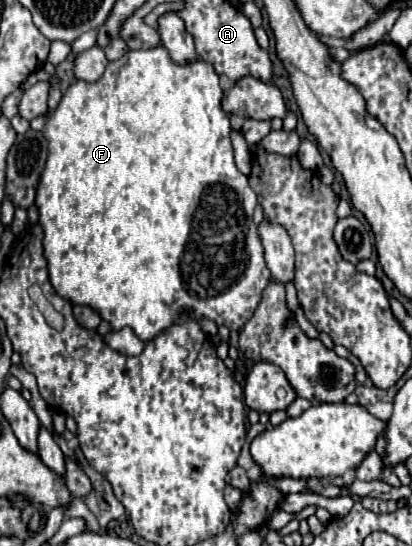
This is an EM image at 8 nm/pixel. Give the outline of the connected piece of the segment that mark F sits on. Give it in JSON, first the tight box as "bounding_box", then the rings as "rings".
{"bounding_box":[35,45,271,341],"rings":[[[163,45],[159,47],[153,47],[153,49],[141,49],[141,51],[129,51],[127,55],[123,55],[123,59],[117,59],[117,61],[111,61],[103,73],[103,77],[95,83],[85,83],[85,81],[75,81],[69,85],[69,89],[65,91],[59,107],[49,115],[47,119],[47,131],[43,127],[43,135],[45,139],[49,141],[49,157],[47,157],[47,165],[41,173],[41,181],[39,181],[39,187],[37,187],[37,197],[35,197],[35,205],[39,209],[39,225],[43,227],[43,249],[44,257],[47,260],[47,267],[49,267],[49,281],[51,285],[55,287],[57,295],[71,301],[73,305],[87,305],[91,307],[93,311],[97,311],[101,315],[103,321],[107,321],[111,325],[111,331],[119,331],[123,327],[131,327],[133,333],[143,341],[151,341],[155,339],[159,333],[163,333],[165,329],[169,329],[171,325],[183,321],[183,319],[211,319],[217,323],[217,327],[225,325],[229,327],[231,331],[239,331],[243,327],[243,323],[247,323],[255,311],[255,307],[259,305],[261,301],[261,293],[263,289],[267,287],[269,279],[271,279],[271,273],[265,265],[265,259],[263,259],[263,247],[259,243],[259,235],[257,235],[257,227],[253,223],[253,209],[255,209],[255,201],[257,201],[257,195],[255,191],[249,187],[249,181],[247,177],[235,167],[235,161],[233,161],[233,147],[231,147],[231,139],[229,139],[229,133],[231,133],[231,125],[229,125],[229,117],[223,113],[221,109],[221,97],[223,97],[223,89],[219,85],[219,75],[215,73],[215,69],[209,65],[209,63],[203,63],[203,61],[197,61],[197,63],[187,63],[187,65],[177,65],[171,61],[167,49]]]}

